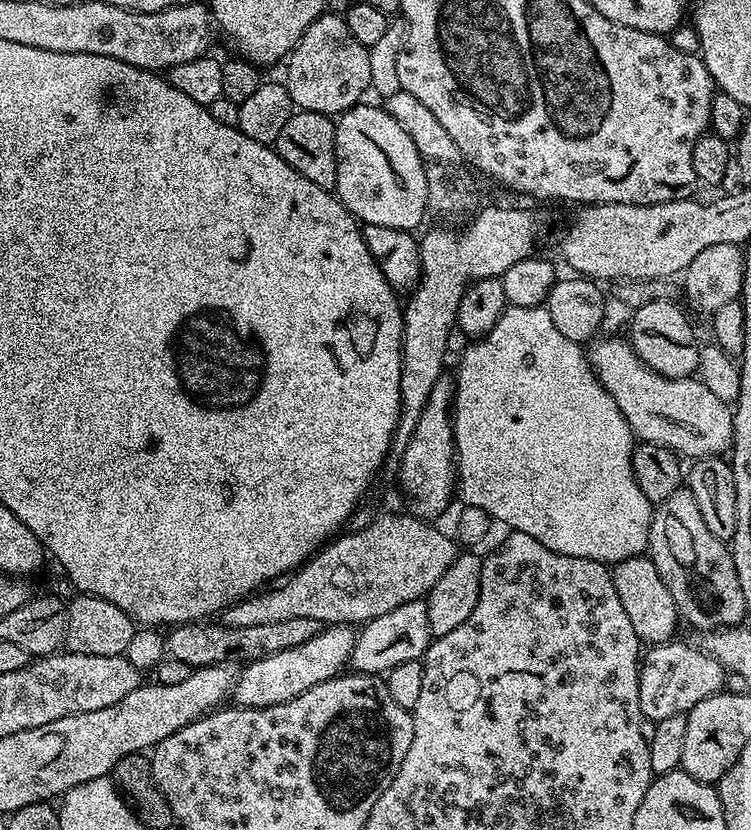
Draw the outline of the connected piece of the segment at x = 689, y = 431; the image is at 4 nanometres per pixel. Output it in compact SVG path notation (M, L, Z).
M608 336L605 340L597 339L591 348L592 370L610 398L614 398L637 441L666 446L684 458L720 456L731 449L733 409L710 394L699 378L666 379L644 365L627 339Z

